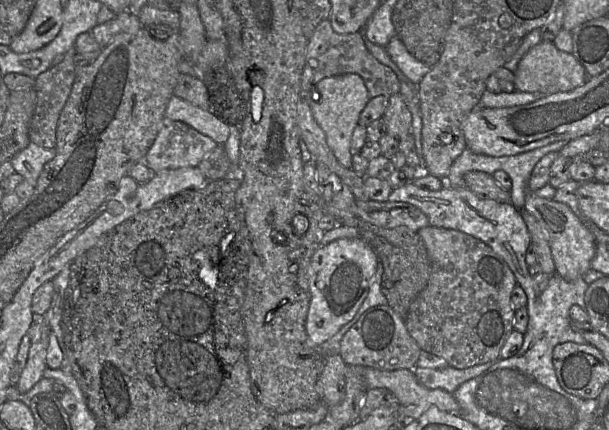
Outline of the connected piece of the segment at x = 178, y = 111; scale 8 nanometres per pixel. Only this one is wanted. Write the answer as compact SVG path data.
M172 95L165 110L165 118L181 121L199 133L208 136L218 145L224 145L231 128L220 121L213 113Z

